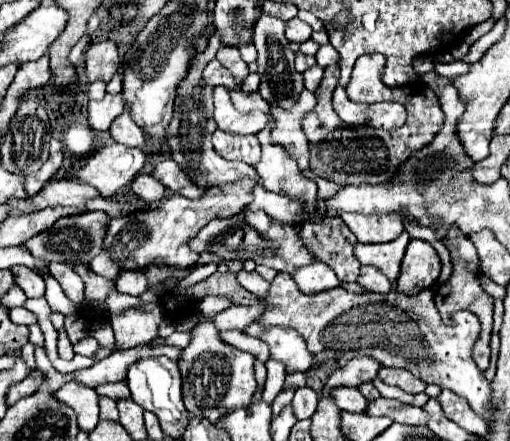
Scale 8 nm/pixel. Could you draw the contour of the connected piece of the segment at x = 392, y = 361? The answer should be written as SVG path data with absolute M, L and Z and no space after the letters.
M278 273L276 277L274 277L274 281L272 281L272 285L270 285L270 291L268 291L268 297L264 299L264 303L266 303L266 309L264 309L264 313L260 315L260 319L258 319L258 323L262 323L264 327L288 327L288 329L294 329L294 331L298 331L304 339L306 339L306 345L310 347L310 353L314 355L314 367L316 365L320 365L320 363L326 363L326 361L348 361L348 359L352 359L352 357L358 357L358 355L370 355L370 357L374 357L378 363L382 363L384 367L402 367L402 369L408 369L412 375L416 375L416 377L420 377L424 383L434 383L434 385L440 385L442 389L450 389L450 391L454 391L456 395L460 395L460 397L464 397L468 403L470 403L470 407L474 409L474 413L478 413L480 417L484 417L484 419L490 419L490 415L492 415L492 411L486 407L486 403L488 403L488 397L490 397L490 393L492 393L492 389L490 389L490 383L484 379L484 375L478 371L478 367L476 367L476 363L472 361L472 345L474 345L474 341L478 339L478 333L480 333L480 321L478 321L478 317L469 311L457 311L453 314L453 325L444 325L444 321L440 319L440 313L438 313L438 309L436 309L436 305L434 305L434 291L432 289L424 289L422 293L418 293L418 295L398 295L398 291L390 291L390 293L386 293L386 295L380 295L380 293L360 293L360 295L356 295L356 293L348 293L348 291L344 291L344 289L326 289L326 291L320 291L320 293L302 293L300 289L298 289L298 285L296 285L296 281L288 275L288 273Z

